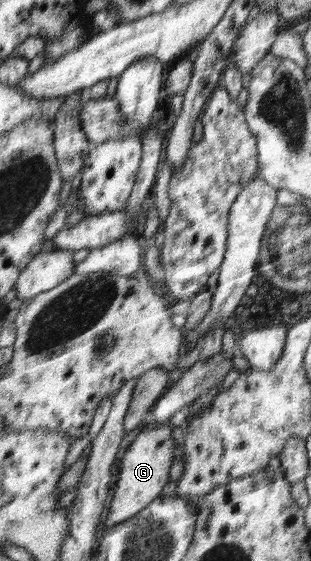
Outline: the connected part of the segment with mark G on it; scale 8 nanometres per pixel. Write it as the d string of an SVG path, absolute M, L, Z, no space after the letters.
M151 423L139 435L136 435L136 439L122 457L116 491L114 491L106 518L105 531L128 522L130 518L140 514L150 502L154 502L158 498L164 485L168 483L172 457L174 457L174 439L172 439L170 424L160 427L160 425Z

